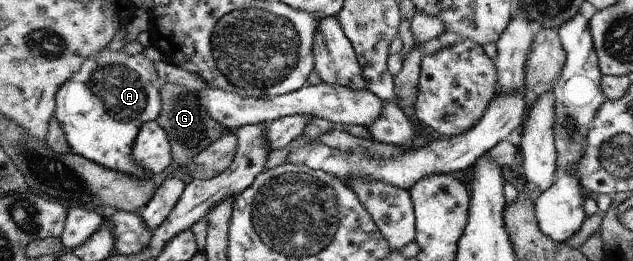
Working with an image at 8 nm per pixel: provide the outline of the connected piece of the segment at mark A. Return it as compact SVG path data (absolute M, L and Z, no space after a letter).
M101 49L96 56L85 60L75 77L59 87L59 91L55 93L54 117L63 127L71 152L86 157L97 165L105 166L105 169L125 173L137 179L151 179L151 173L145 173L141 165L137 165L137 161L133 159L133 144L136 143L140 128L148 121L156 120L163 111L162 87L163 83L159 83L154 62L142 53L131 56L120 50Z

